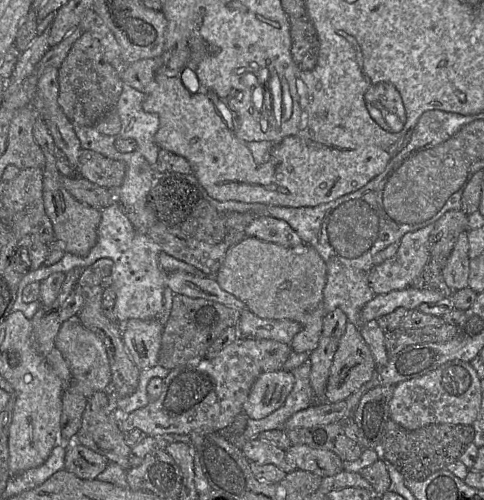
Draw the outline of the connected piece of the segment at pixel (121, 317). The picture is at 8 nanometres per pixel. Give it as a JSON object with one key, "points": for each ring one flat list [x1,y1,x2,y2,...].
{"points":[[115,201,109,207,101,210,97,242,86,256,81,257,66,252,61,260,53,265,43,265,39,269,29,270,21,279,18,290,23,291,26,285,33,282,42,282,52,273,67,273,75,268,83,270,92,266,99,259,109,258,114,265,107,286,110,286,116,295,115,305,110,313,111,317,120,325,131,319,159,320,164,324,170,316,174,294,167,286,168,273,159,266,160,252,162,252,160,247,146,233,134,228,122,205]]}

